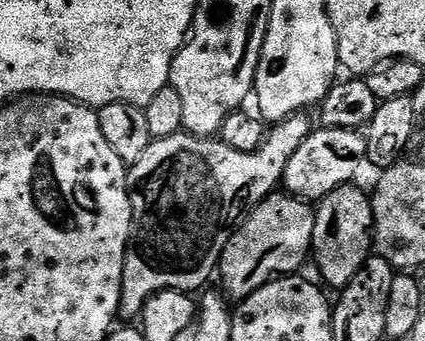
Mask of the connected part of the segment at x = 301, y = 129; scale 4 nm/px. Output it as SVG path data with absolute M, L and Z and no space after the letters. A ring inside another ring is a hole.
M297 113L291 118L285 119L283 122L276 123L268 131L264 145L260 150L255 152L237 152L235 148L231 148L226 142L218 140L216 137L199 138L196 134L182 132L180 134L172 134L166 138L155 138L153 143L147 148L147 152L143 152L143 156L139 156L137 162L132 163L128 167L129 185L131 187L131 197L133 199L133 213L135 218L135 248L130 249L125 256L125 275L123 276L123 288L121 289L121 312L120 317L125 320L140 319L145 305L159 292L167 292L168 290L183 290L186 292L194 292L200 286L205 286L209 282L209 277L218 273L221 265L221 257L227 248L227 244L233 239L233 234L253 213L255 208L259 208L259 204L263 204L263 200L269 197L282 185L285 169L287 164L295 156L295 152L299 152L299 148L303 144L303 140L307 140L307 136L311 132L311 125L305 119L304 113Z

